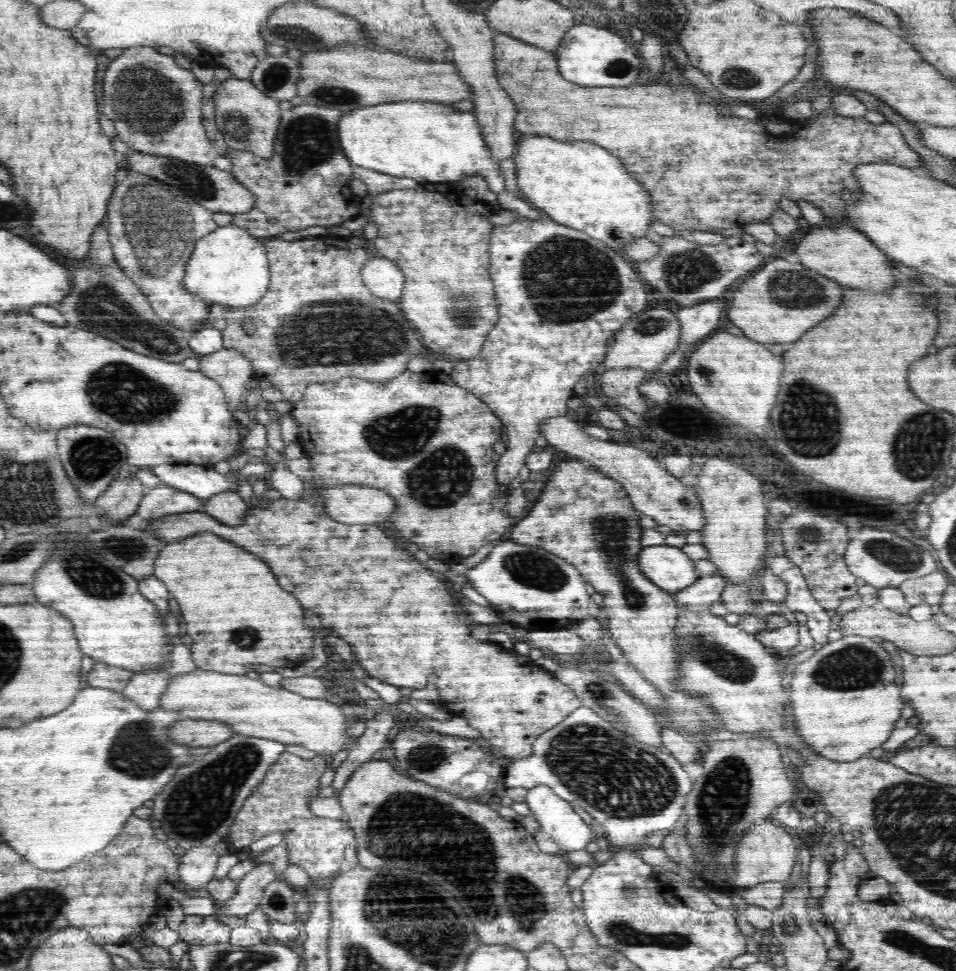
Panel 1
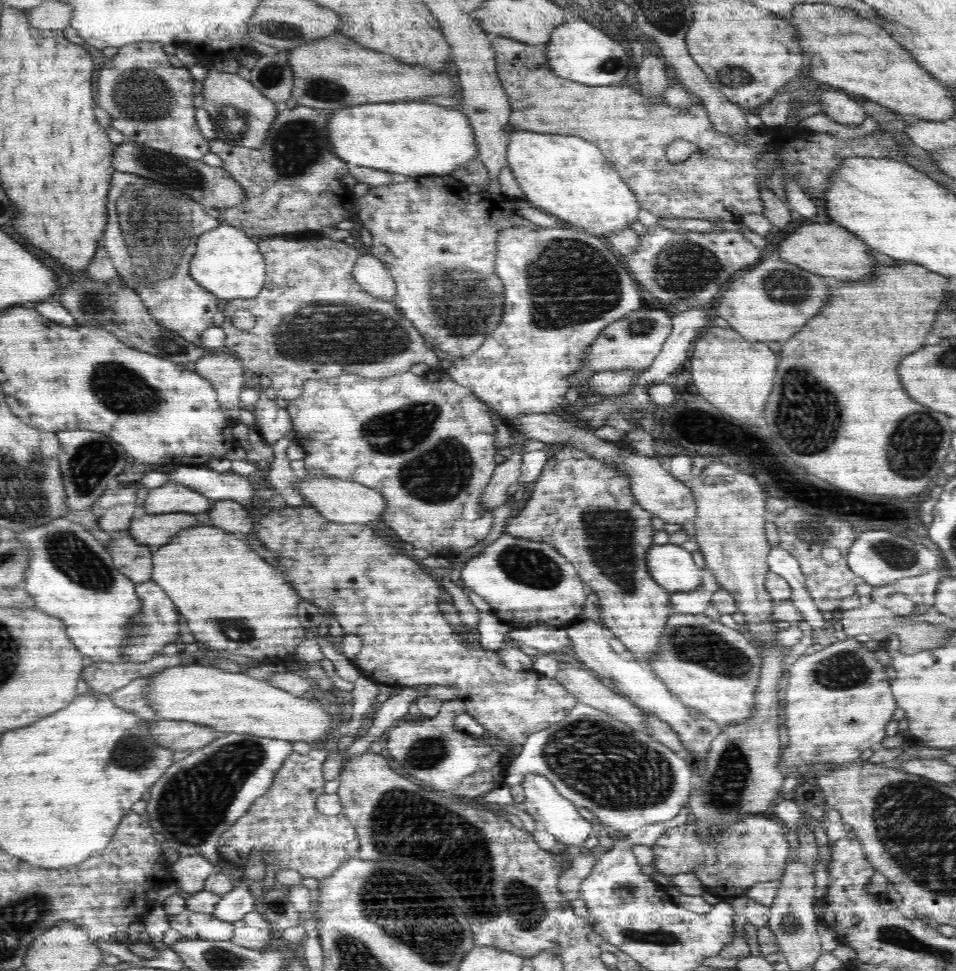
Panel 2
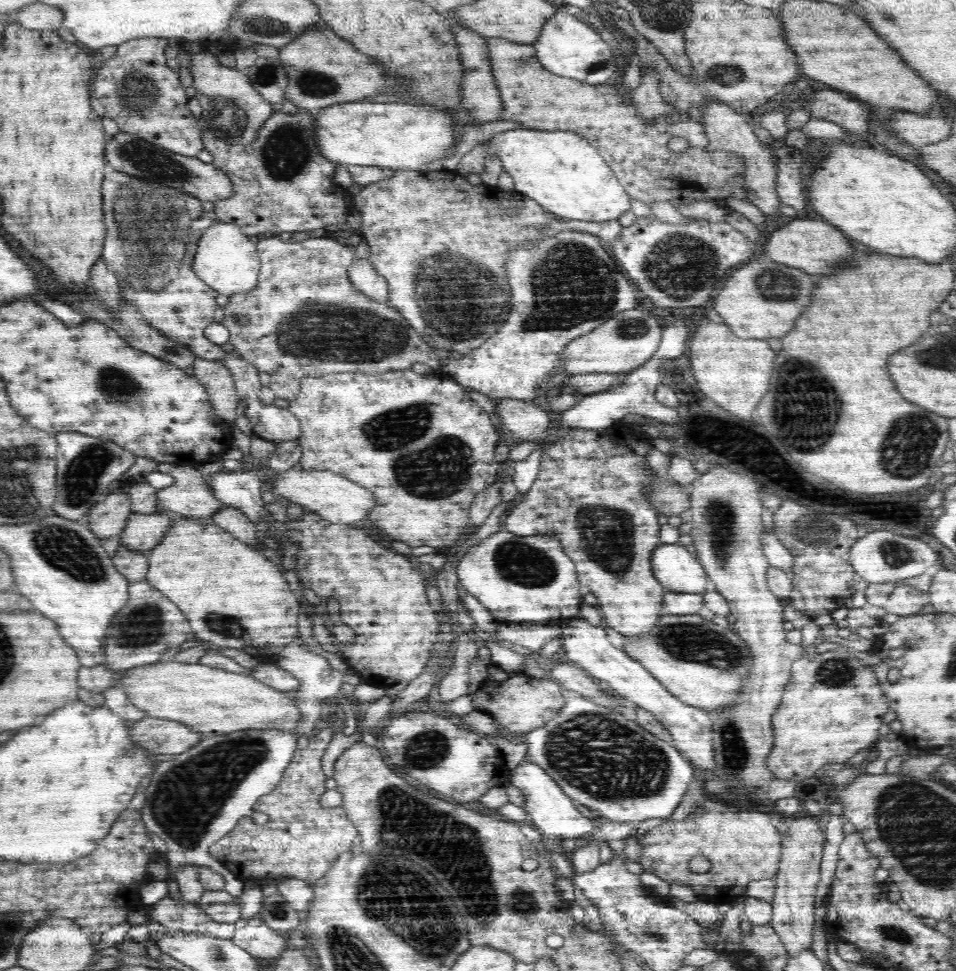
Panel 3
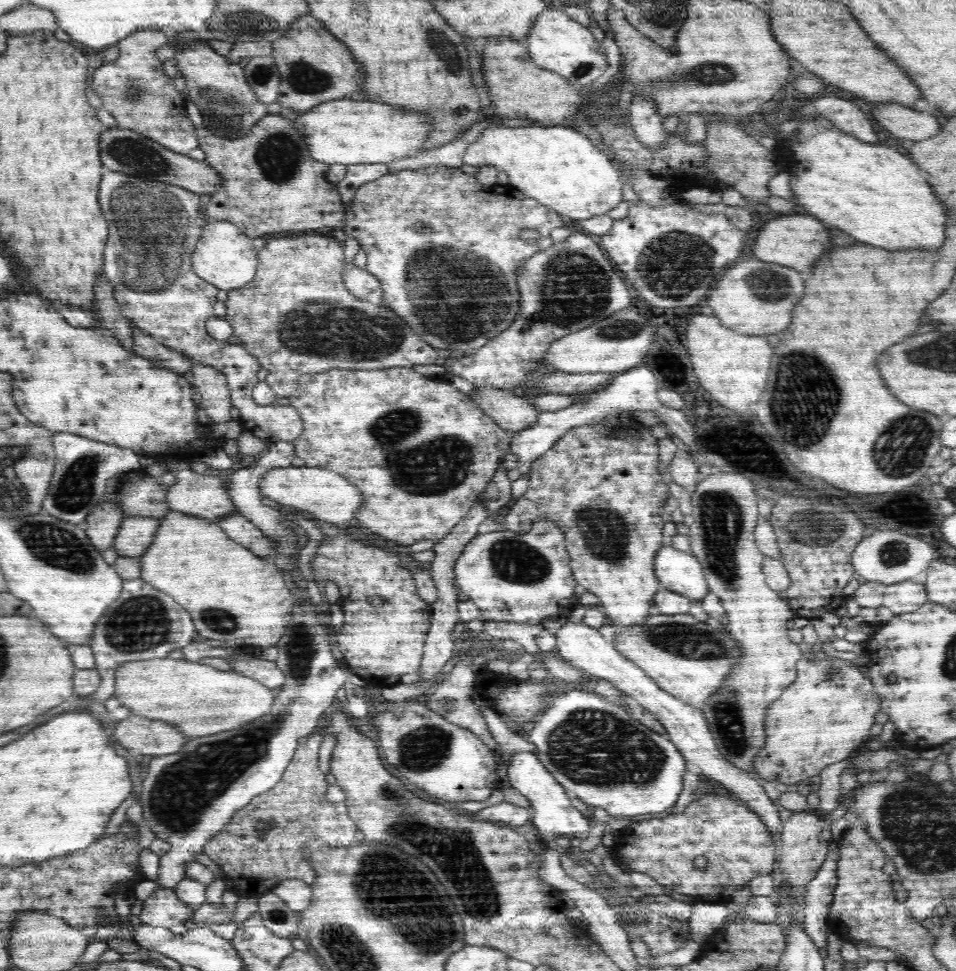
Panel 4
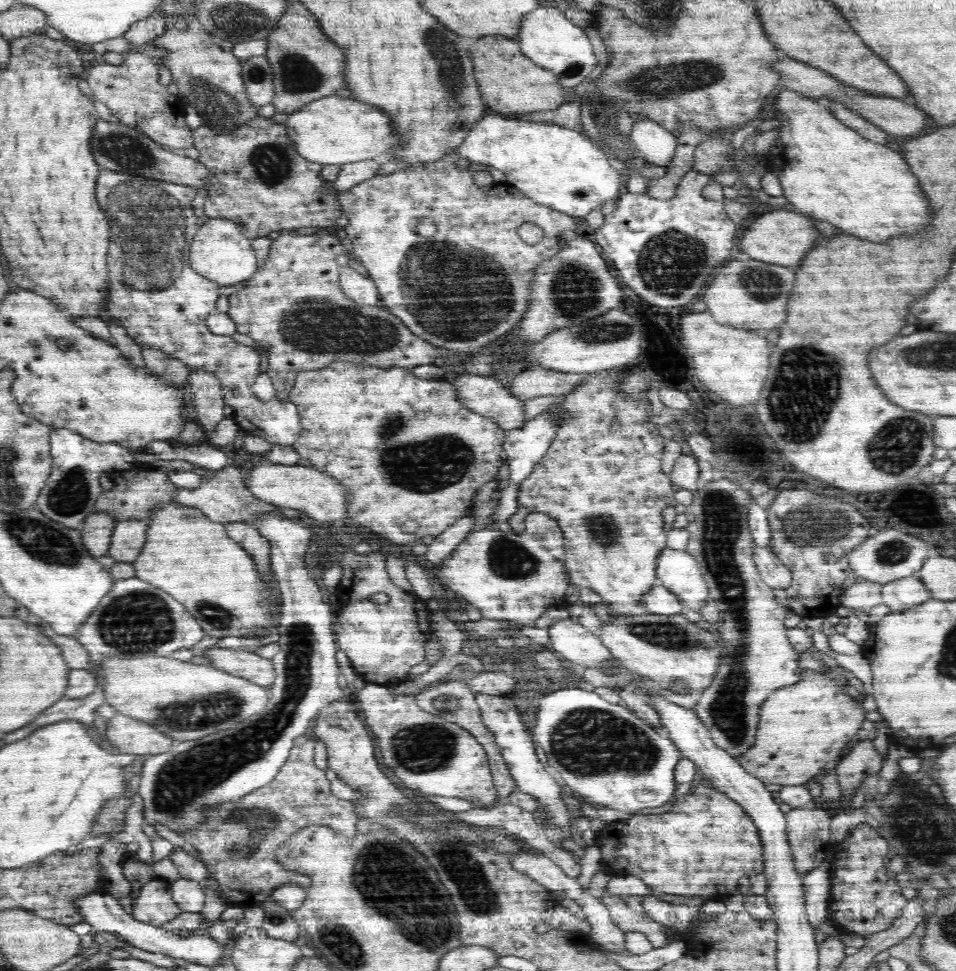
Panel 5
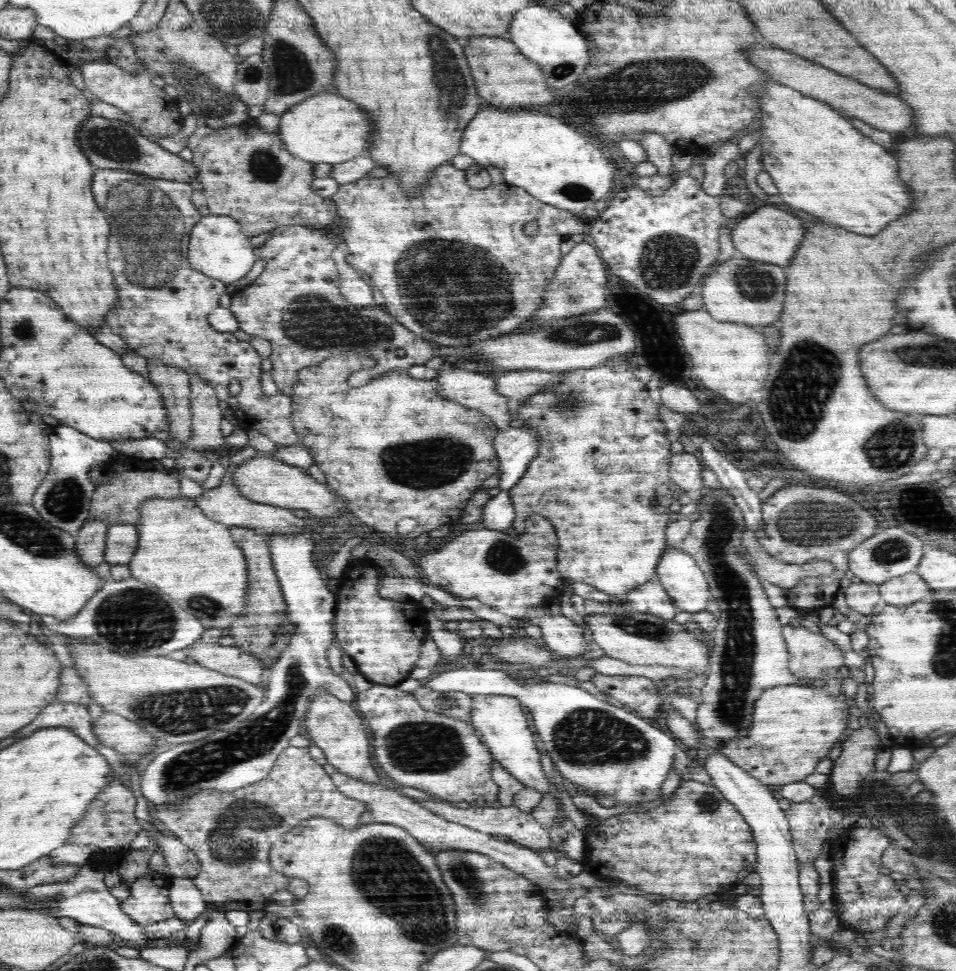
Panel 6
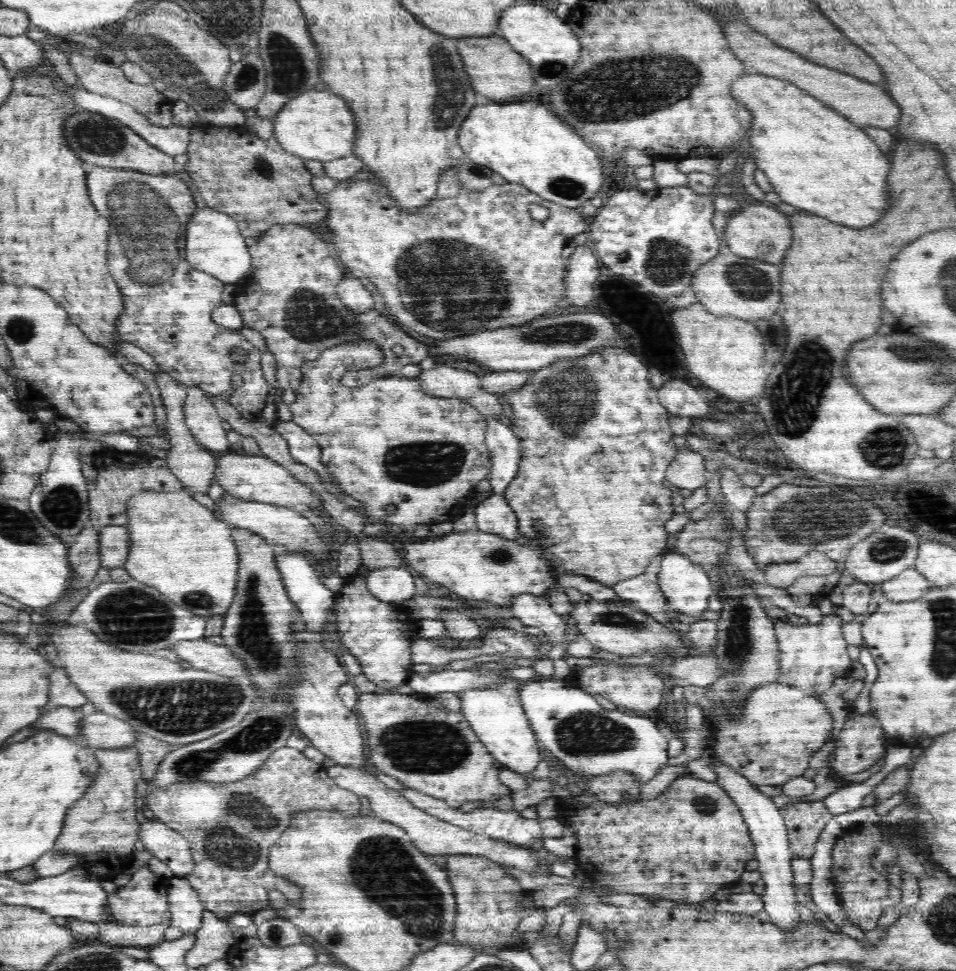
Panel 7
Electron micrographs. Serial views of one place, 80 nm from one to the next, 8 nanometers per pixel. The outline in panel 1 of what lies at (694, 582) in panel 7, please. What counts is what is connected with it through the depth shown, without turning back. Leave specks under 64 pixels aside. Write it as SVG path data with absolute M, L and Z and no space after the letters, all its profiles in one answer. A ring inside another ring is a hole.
M674 546L646 547L641 552L641 570L656 586L677 593L700 580L694 560Z

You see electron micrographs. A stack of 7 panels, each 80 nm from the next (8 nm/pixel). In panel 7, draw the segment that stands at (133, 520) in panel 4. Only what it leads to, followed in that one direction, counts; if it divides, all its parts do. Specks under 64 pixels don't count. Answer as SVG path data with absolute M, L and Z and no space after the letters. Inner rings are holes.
M104 526L99 530L99 561L103 569L118 569L126 565L130 536L122 526Z

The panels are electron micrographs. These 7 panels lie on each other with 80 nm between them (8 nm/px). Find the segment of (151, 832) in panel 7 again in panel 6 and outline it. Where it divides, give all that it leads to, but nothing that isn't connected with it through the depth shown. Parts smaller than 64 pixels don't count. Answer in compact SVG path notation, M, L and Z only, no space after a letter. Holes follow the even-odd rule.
M160 836L160 850L166 856L165 861L173 877L196 878L199 872L199 860L197 856L180 840L170 836Z

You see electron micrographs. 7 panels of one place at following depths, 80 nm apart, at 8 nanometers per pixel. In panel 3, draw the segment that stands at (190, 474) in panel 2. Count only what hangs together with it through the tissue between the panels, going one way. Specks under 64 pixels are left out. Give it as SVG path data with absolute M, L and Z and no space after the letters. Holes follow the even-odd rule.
M225 470L219 473L203 475L209 489L224 505L234 506L241 510L250 520L256 522L259 518L272 518L264 507L261 499L260 479L255 471Z

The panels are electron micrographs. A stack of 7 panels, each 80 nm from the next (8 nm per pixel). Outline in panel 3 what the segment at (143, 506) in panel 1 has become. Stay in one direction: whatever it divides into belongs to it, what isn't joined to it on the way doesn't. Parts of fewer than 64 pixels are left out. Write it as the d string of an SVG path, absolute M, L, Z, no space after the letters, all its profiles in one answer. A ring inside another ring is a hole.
M177 456L161 458L161 461L158 463L158 472L170 474L173 477L171 486L158 490L158 507L160 507L162 512L190 518L210 518L212 513L218 512L222 507L225 507L223 502L214 498L213 492L209 489L203 475L195 469L191 461L180 460Z

